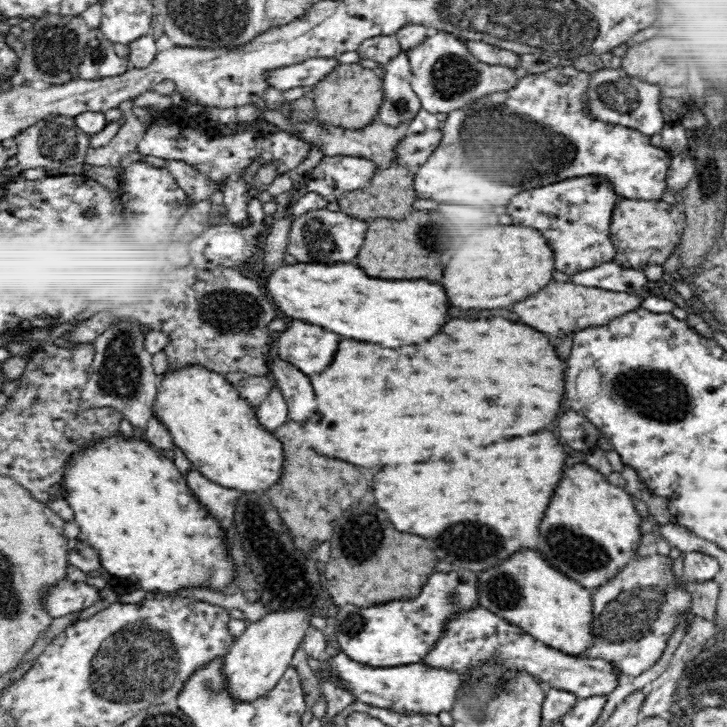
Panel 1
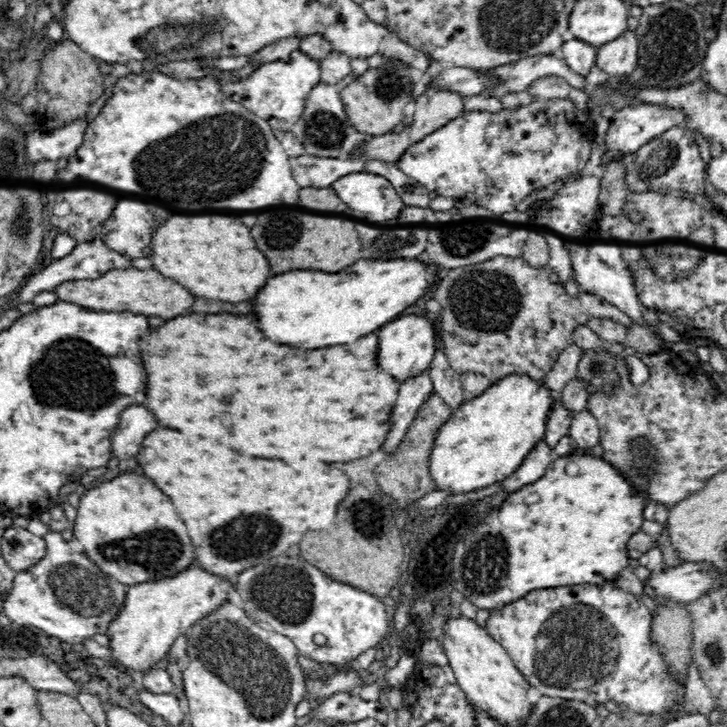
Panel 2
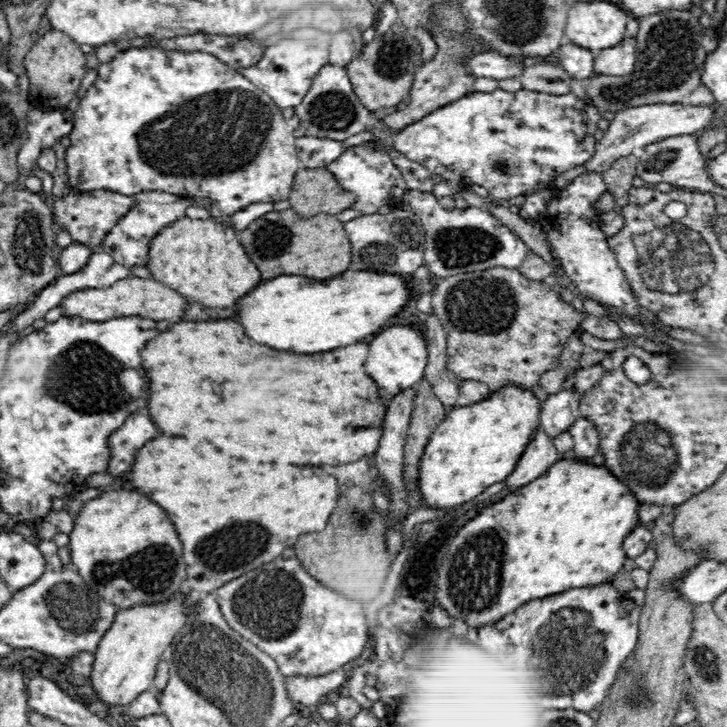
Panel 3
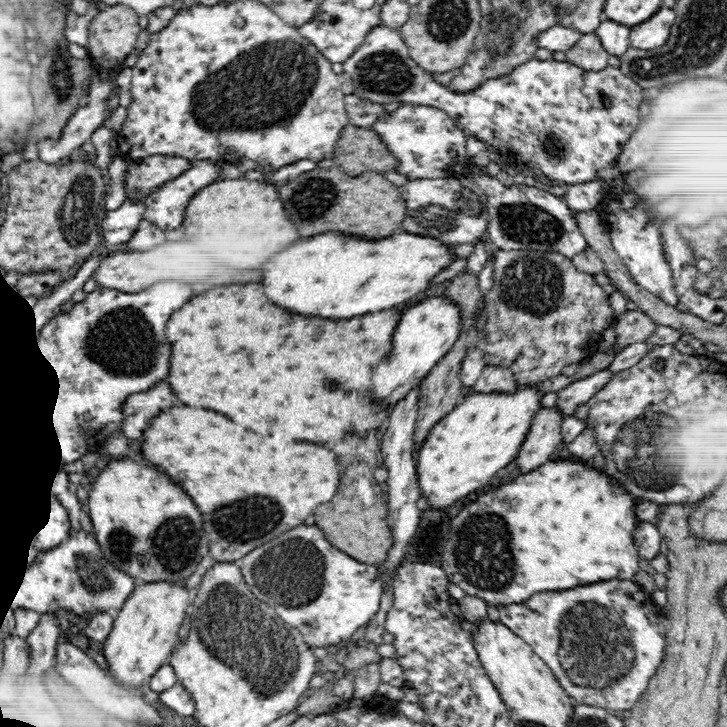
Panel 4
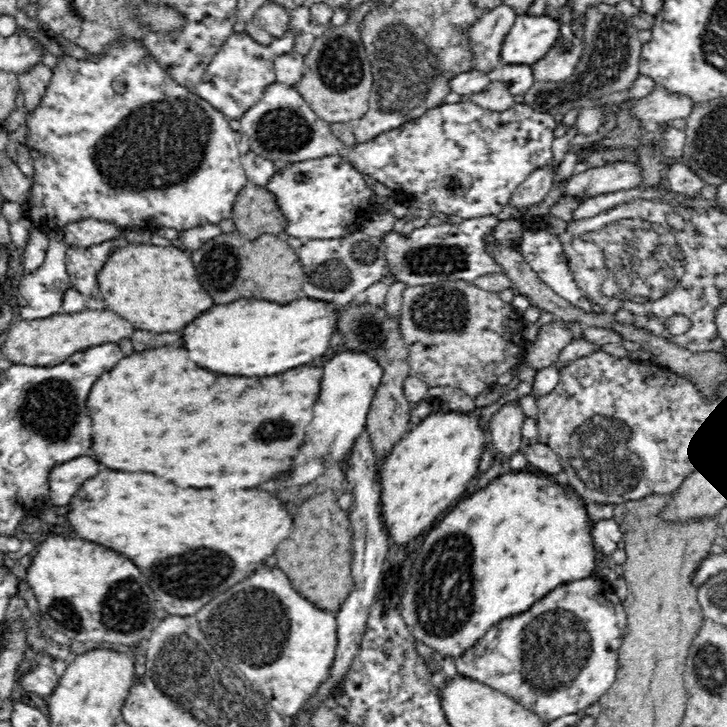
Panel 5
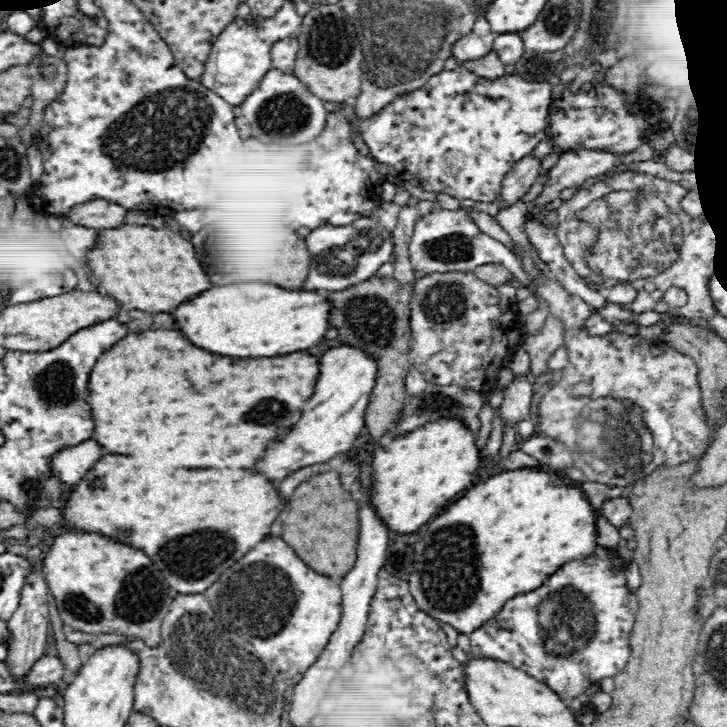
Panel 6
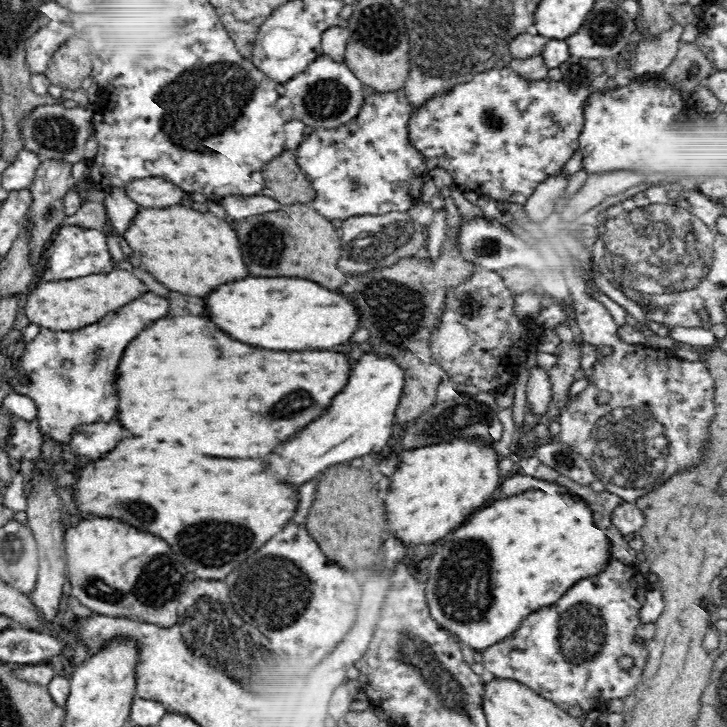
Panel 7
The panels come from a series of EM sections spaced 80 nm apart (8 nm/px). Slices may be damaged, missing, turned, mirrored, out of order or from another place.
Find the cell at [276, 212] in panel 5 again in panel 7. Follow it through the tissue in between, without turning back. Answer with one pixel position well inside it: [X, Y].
[285, 183]

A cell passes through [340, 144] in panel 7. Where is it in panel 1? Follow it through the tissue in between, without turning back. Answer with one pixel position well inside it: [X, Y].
[333, 176]

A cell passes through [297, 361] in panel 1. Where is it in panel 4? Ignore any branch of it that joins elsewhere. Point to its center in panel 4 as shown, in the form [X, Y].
[427, 334]

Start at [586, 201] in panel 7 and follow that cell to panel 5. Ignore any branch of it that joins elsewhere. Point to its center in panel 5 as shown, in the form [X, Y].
[616, 176]

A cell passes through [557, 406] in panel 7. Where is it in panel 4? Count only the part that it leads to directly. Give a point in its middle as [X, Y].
[632, 327]

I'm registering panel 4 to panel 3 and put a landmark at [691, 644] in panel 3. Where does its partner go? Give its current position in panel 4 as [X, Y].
[726, 664]

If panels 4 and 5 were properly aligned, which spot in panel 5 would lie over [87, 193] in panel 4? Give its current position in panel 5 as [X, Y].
[3, 267]

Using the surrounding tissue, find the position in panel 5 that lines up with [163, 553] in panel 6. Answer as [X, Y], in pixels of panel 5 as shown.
[151, 569]

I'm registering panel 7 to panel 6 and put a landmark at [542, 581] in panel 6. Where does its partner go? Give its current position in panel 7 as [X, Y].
[561, 599]

